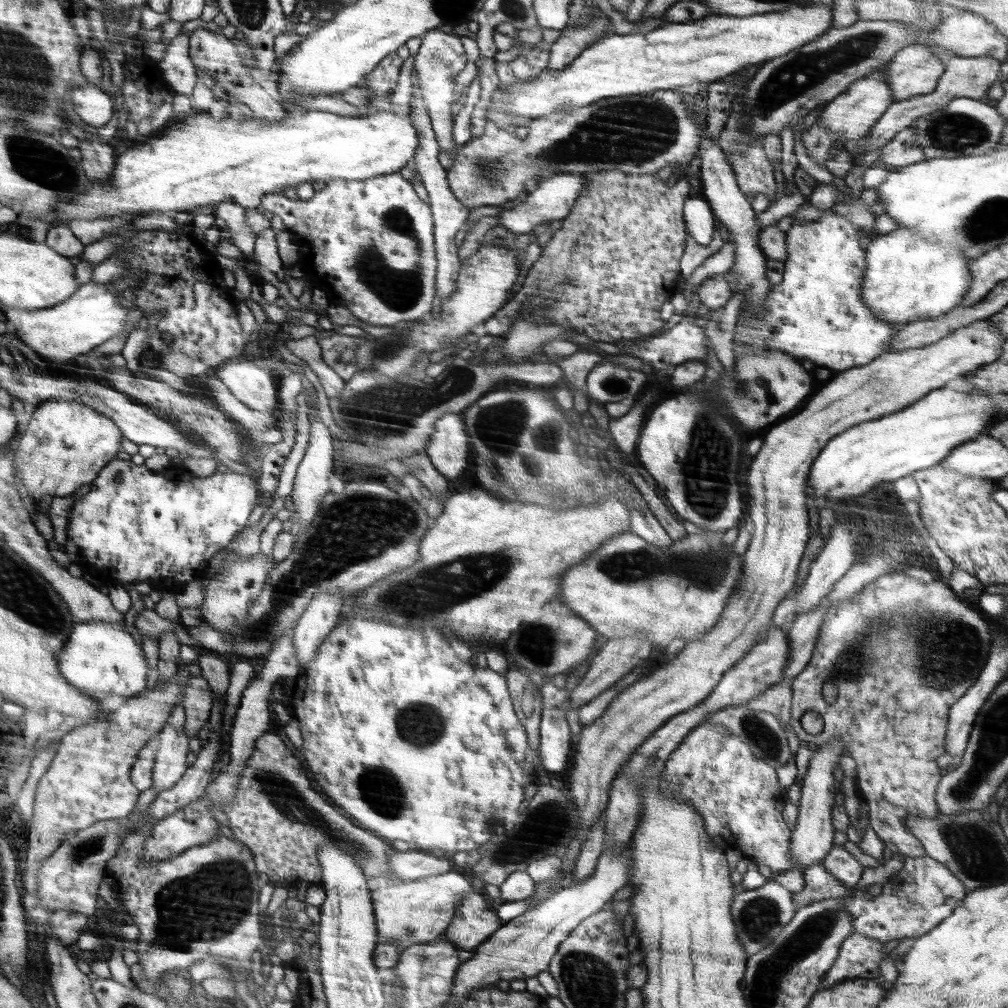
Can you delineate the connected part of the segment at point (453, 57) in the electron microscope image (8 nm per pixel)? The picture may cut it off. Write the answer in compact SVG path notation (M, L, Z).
M440 28L430 29L422 36L422 43L414 57L414 69L418 71L418 86L422 90L433 131L435 132L439 148L444 152L457 152L459 145L456 145L452 138L452 98L454 98L454 78L466 66L466 54L460 44L460 36L452 36L440 32Z

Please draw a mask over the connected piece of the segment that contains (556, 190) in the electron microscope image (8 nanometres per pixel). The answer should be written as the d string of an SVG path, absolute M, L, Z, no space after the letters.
M560 173L544 178L539 182L536 190L528 193L527 197L520 201L520 205L505 210L501 208L500 213L496 216L496 218L500 218L500 224L497 225L496 230L516 235L530 234L535 226L541 225L543 222L564 219L570 214L576 199L585 186L587 186L587 180L582 174Z

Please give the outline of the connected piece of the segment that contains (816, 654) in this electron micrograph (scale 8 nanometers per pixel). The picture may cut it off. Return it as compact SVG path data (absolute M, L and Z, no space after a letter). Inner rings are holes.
M904 573L884 574L884 576L876 578L874 582L866 584L850 600L837 602L826 609L824 620L816 637L812 656L804 670L793 678L793 699L789 727L792 728L798 740L806 742L810 747L817 748L831 740L841 740L845 744L845 754L854 758L854 762L856 762L856 787L860 799L868 804L869 823L872 826L872 830L876 832L878 838L884 844L885 842L896 844L899 852L906 857L916 858L925 855L925 848L922 848L921 842L916 838L916 835L912 834L912 831L906 826L906 821L909 816L934 818L938 815L939 810L935 801L935 794L942 775L940 775L941 768L936 764L936 758L945 753L944 743L949 723L949 711L968 688L976 682L981 670L985 667L991 652L991 643L993 642L993 637L990 634L989 626L980 617L979 610L974 610L969 606L965 599L963 599L963 596L957 595L943 579L925 583ZM828 680L832 680L839 690L838 699L836 699L836 702L832 702L832 704L825 702L822 697L822 686ZM810 711L817 712L822 716L822 720L824 720L823 730L816 735L806 733L800 724L800 718Z

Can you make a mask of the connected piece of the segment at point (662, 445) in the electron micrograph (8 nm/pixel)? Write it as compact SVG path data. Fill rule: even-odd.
M670 393L670 398L663 397L654 405L646 419L646 426L638 438L636 458L666 493L666 499L678 516L712 532L734 528L744 512L738 484L738 462L742 454L742 436L738 430L718 412L714 412L710 404L702 402L698 396L692 396L692 393L674 396Z

